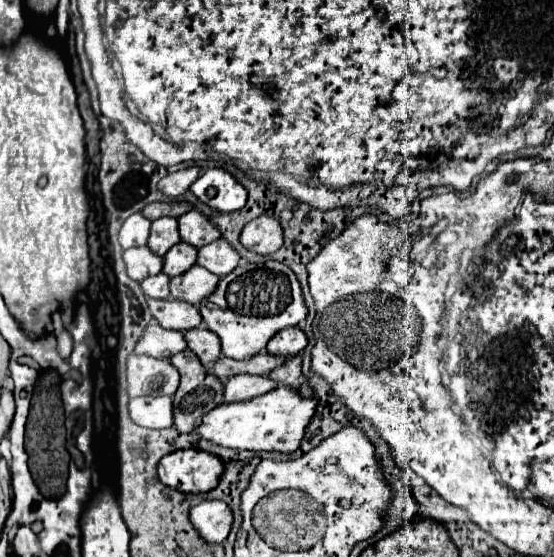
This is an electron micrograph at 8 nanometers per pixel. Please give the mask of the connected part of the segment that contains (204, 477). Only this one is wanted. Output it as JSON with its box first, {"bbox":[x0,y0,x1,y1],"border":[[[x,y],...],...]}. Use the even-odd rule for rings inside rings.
{"bbox":[158,450,222,494],"border":[[[178,450],[158,462],[160,482],[184,494],[210,492],[218,486],[222,460],[200,450]]]}

